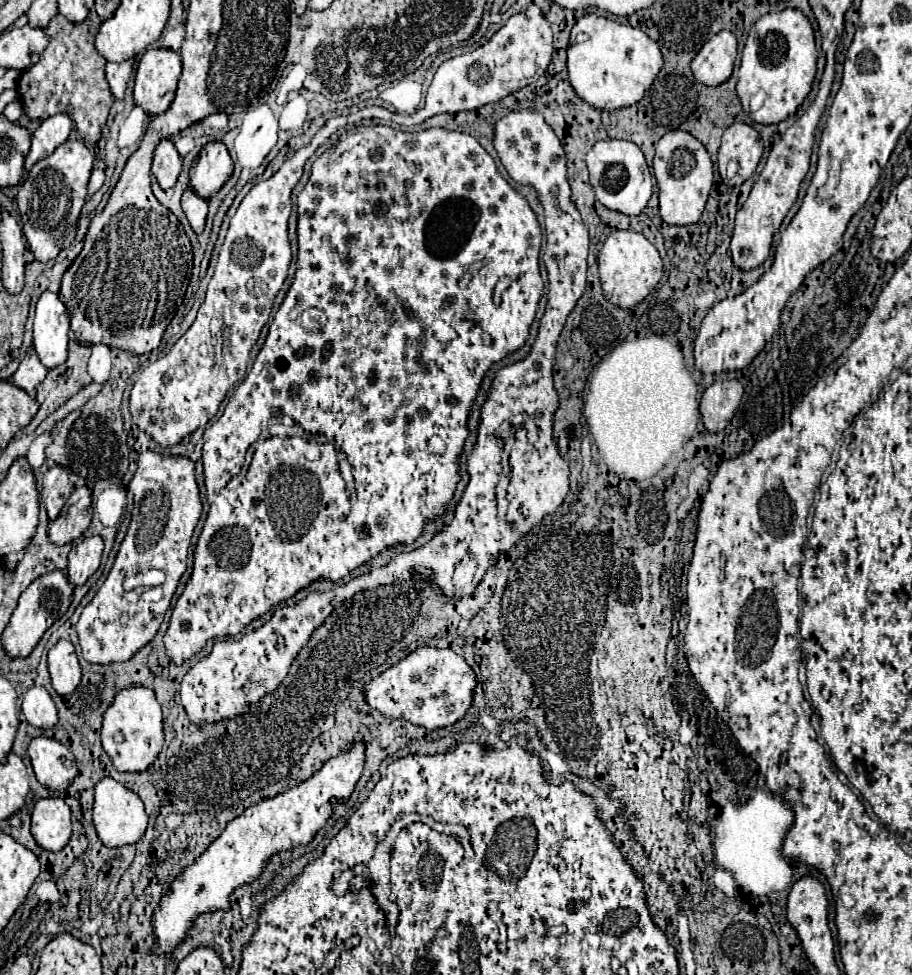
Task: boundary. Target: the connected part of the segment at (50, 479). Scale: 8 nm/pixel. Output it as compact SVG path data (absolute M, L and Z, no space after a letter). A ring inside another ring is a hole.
M58 464L52 466L44 474L44 488L42 488L40 496L42 496L42 502L46 504L50 520L54 520L60 514L60 510L66 504L68 496L72 494L72 490L74 490L74 486L70 484L68 474Z

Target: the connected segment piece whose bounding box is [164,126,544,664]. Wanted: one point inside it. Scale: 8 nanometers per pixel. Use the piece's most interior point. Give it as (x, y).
(386, 230)

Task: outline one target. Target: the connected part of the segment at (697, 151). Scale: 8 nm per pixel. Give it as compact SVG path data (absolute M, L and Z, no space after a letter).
M672 130L666 132L658 142L656 142L656 154L654 154L654 176L658 182L658 192L660 192L660 216L668 224L684 226L684 224L694 224L700 220L710 188L714 184L712 180L712 160L690 132L680 132Z

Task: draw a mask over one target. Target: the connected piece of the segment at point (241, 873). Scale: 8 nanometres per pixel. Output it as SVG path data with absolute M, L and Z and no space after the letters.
M362 740L352 742L342 754L330 758L314 772L306 782L296 788L288 788L274 798L264 798L258 804L246 808L238 818L230 820L226 830L210 844L210 848L174 880L172 892L166 894L154 914L154 930L158 944L156 954L172 952L182 942L186 930L192 926L198 914L216 908L230 908L230 892L236 886L256 880L274 852L290 850L298 844L308 844L312 836L324 826L332 814L334 800L348 800L364 768L366 744Z

